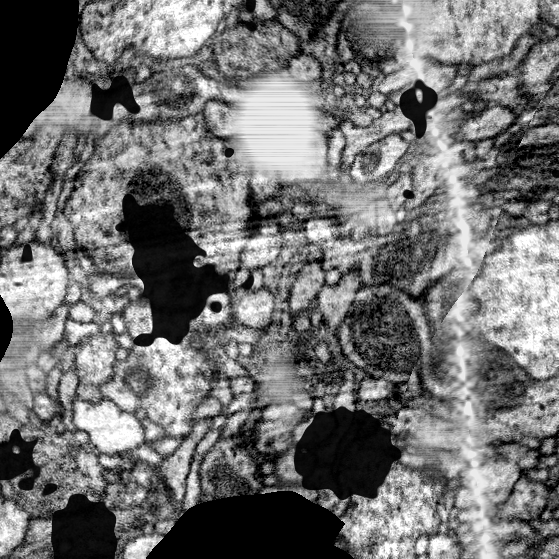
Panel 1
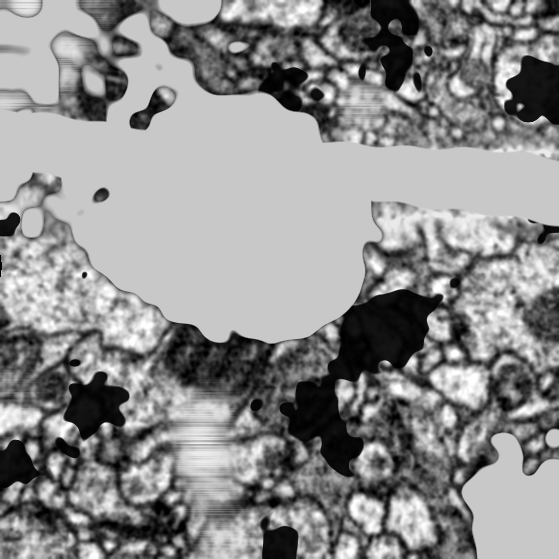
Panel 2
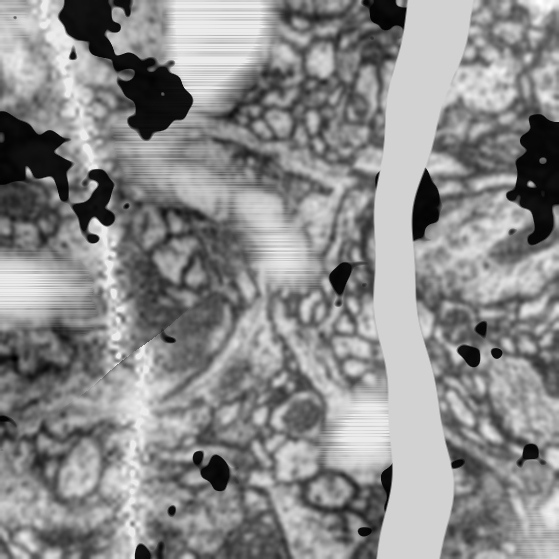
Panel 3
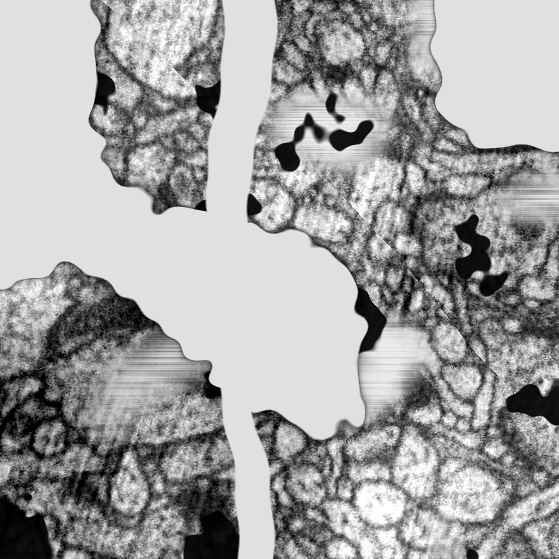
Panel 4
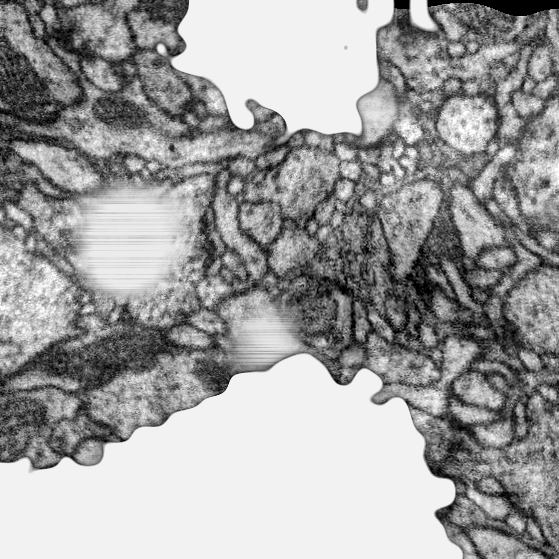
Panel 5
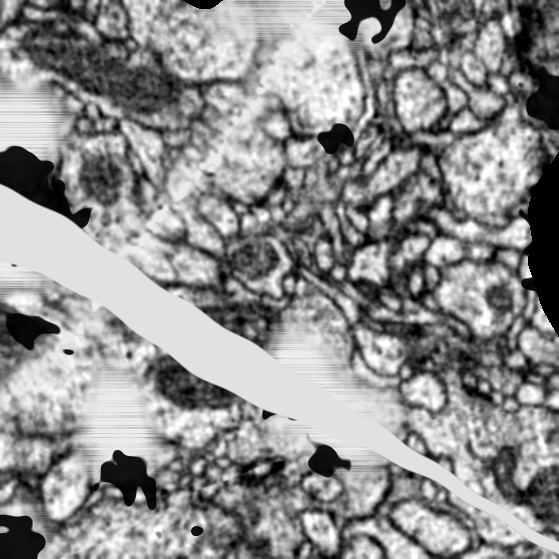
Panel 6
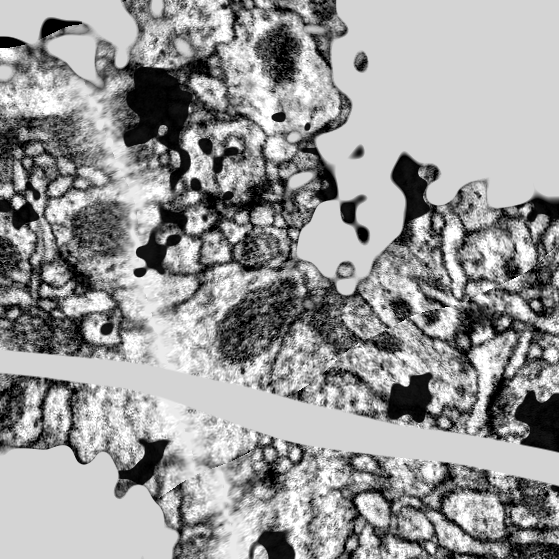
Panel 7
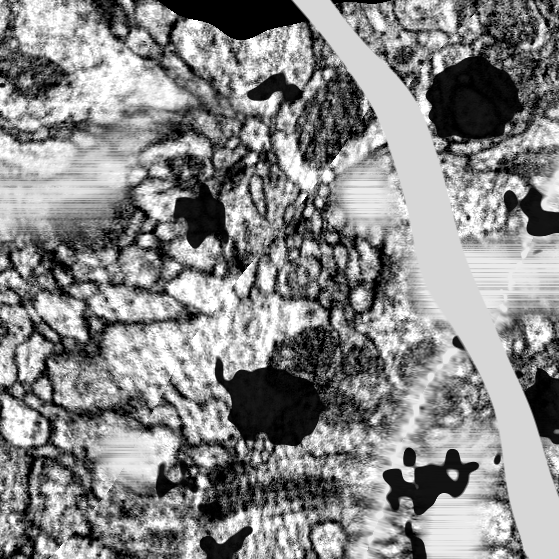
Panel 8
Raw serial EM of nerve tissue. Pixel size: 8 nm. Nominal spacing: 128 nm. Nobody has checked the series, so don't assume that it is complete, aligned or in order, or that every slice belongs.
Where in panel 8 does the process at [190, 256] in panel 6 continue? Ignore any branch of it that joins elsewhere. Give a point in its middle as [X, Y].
[115, 304]

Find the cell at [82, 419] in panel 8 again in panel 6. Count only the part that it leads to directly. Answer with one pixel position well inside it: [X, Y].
[26, 455]

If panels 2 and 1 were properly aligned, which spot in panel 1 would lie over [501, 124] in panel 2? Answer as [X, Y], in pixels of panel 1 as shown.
[207, 52]

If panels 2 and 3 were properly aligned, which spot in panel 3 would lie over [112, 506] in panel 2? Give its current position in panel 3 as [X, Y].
[34, 515]

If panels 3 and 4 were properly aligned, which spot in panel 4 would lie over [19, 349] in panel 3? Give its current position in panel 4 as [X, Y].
[57, 367]

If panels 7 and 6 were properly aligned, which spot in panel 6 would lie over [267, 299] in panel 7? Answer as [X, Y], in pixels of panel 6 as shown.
[264, 311]

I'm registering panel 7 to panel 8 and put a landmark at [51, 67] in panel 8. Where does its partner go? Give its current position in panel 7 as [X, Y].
[9, 98]

